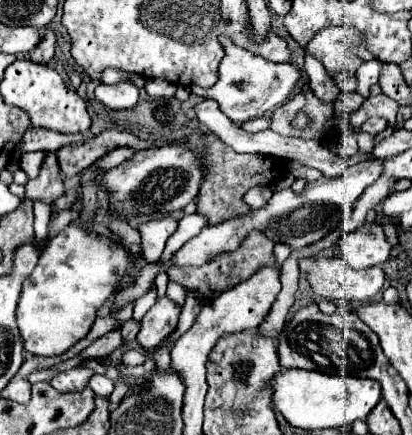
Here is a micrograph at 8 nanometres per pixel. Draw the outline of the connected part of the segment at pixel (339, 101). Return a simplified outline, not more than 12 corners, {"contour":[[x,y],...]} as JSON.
{"contour":[[340,93],[334,102],[337,113],[351,113],[362,105],[360,95]]}

